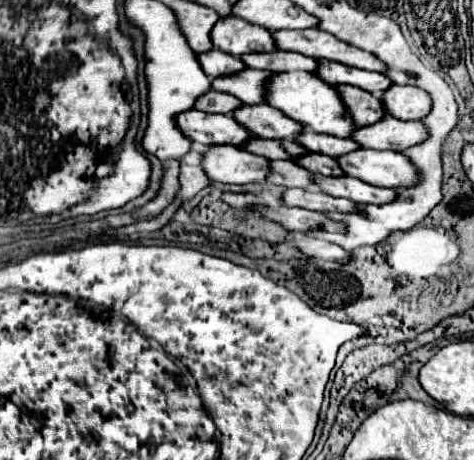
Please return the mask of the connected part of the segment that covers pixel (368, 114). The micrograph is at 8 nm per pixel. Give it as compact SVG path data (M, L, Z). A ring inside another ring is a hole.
M337 86L341 88L341 98L345 98L345 106L349 106L349 116L357 126L369 126L385 116L381 100L361 88L355 86Z

